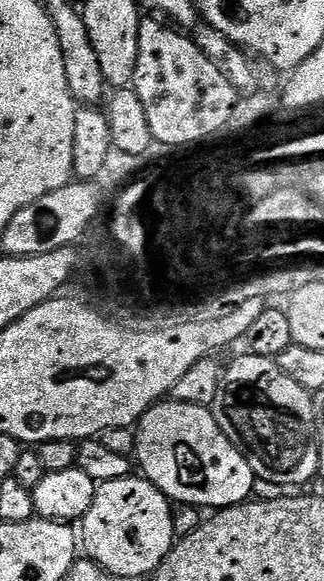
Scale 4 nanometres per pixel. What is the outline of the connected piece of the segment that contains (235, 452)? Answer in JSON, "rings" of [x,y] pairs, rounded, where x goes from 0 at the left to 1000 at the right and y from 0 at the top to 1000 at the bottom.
{"rings":[[[503,688],[463,701],[420,728],[420,752],[414,757],[414,781],[420,783],[420,795],[438,800],[435,814],[444,818],[454,830],[466,830],[497,850],[509,850],[525,859],[528,866],[549,867],[565,864],[574,871],[660,871],[657,874],[694,874],[704,871],[735,871],[747,864],[762,862],[775,855],[772,850],[790,835],[784,819],[784,807],[772,802],[772,790],[759,787],[756,780],[738,769],[713,761],[710,752],[688,744],[679,730],[660,719],[660,706],[642,702],[633,706],[623,699],[608,699],[599,692],[525,692],[528,688]]]}

